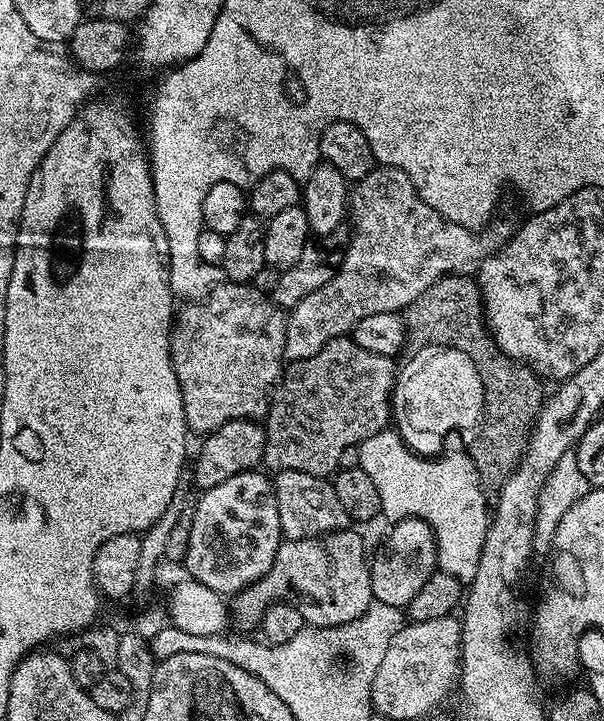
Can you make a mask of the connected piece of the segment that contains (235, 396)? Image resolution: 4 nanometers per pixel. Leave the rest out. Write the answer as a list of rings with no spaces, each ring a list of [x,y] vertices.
[[[225,282],[219,284],[209,296],[195,302],[188,302],[183,305],[184,309],[175,313],[172,322],[172,337],[170,338],[170,354],[172,355],[172,365],[174,366],[174,374],[178,378],[178,386],[182,390],[182,406],[186,414],[186,422],[189,429],[193,433],[207,434],[218,430],[222,426],[226,426],[226,422],[234,422],[235,420],[254,420],[259,421],[261,418],[267,417],[268,408],[272,404],[272,393],[276,391],[285,371],[286,357],[286,326],[288,318],[285,309],[279,308],[271,295],[267,291],[259,292],[256,286],[252,284],[233,284]]]

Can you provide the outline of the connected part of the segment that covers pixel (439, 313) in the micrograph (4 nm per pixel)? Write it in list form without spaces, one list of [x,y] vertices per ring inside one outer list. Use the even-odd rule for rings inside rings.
[[[449,274],[434,282],[434,286],[422,290],[406,309],[406,344],[412,350],[430,347],[428,340],[440,340],[440,344],[464,344],[464,348],[476,356],[476,367],[484,372],[484,384],[488,384],[488,428],[484,428],[484,436],[476,440],[473,462],[481,485],[488,490],[498,490],[520,467],[546,391],[533,368],[519,364],[497,346],[483,315],[484,302],[480,299],[480,286],[475,279],[468,274]]]

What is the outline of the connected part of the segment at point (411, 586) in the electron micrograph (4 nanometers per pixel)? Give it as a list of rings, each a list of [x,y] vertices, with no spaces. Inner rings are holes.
[[[412,516],[408,520],[397,520],[391,525],[388,541],[380,548],[377,556],[371,557],[370,590],[375,603],[407,609],[408,603],[422,590],[426,578],[437,571],[436,567],[436,535],[424,520]]]

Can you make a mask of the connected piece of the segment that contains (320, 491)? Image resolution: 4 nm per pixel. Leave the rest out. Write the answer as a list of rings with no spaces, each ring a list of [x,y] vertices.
[[[286,470],[275,473],[274,487],[280,531],[284,540],[323,538],[329,532],[338,532],[349,527],[348,511],[342,506],[342,502],[338,502],[335,487],[325,477],[302,474],[298,470]]]

